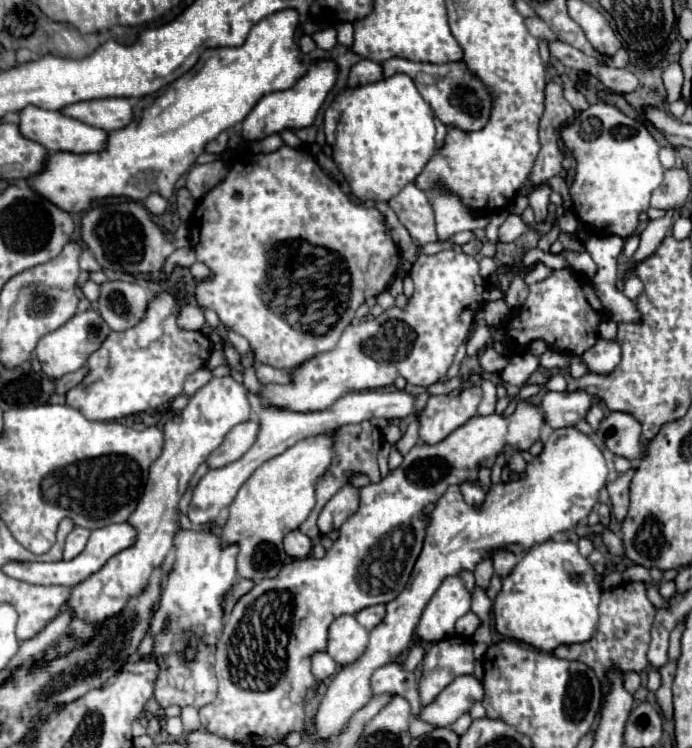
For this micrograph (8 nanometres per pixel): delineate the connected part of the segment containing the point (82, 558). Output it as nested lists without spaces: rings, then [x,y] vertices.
[[[116,523],[116,525],[108,525],[102,529],[92,531],[86,549],[72,561],[58,561],[58,563],[8,563],[4,565],[4,573],[26,581],[26,583],[34,583],[34,585],[64,585],[64,587],[74,587],[78,583],[82,583],[86,577],[90,577],[92,573],[100,571],[104,567],[104,563],[114,557],[116,553],[132,547],[136,541],[136,529],[130,523]]]

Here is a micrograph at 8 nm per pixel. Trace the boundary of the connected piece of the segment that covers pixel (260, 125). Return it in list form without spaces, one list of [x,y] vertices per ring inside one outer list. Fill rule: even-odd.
[[[322,59],[318,61],[318,65],[312,65],[308,69],[308,73],[296,81],[296,85],[292,89],[284,89],[284,91],[274,91],[264,95],[256,107],[248,113],[248,117],[242,121],[242,131],[240,135],[246,141],[262,141],[264,137],[272,135],[272,133],[280,133],[284,129],[304,129],[310,127],[316,119],[318,109],[322,107],[326,95],[330,93],[330,89],[334,87],[336,81],[336,63],[330,59]]]

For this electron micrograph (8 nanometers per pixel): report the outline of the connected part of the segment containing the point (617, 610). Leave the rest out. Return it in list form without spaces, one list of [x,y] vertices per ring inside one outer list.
[[[636,581],[636,583],[620,583],[614,589],[602,591],[598,611],[600,611],[600,623],[598,623],[596,635],[586,643],[560,645],[554,651],[554,655],[560,659],[576,659],[592,667],[602,683],[602,695],[606,695],[612,689],[612,683],[608,679],[610,671],[642,673],[648,667],[646,651],[650,645],[650,629],[652,629],[656,609],[646,597],[646,585]]]

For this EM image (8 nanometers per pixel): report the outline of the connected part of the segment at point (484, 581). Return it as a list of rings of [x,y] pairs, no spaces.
[[[482,559],[476,569],[474,569],[474,577],[476,577],[476,585],[480,585],[482,589],[488,587],[490,583],[490,577],[494,575],[494,569],[492,569],[492,559]]]

